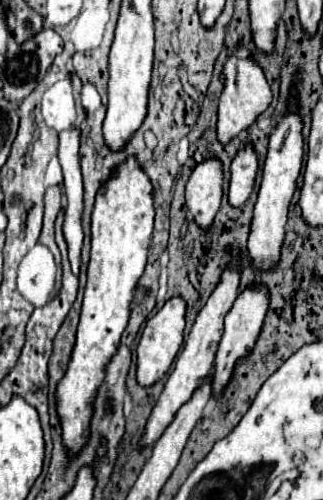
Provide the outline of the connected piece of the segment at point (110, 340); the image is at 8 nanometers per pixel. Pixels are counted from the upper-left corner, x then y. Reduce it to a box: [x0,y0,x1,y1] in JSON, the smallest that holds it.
[57,155,153,453]

